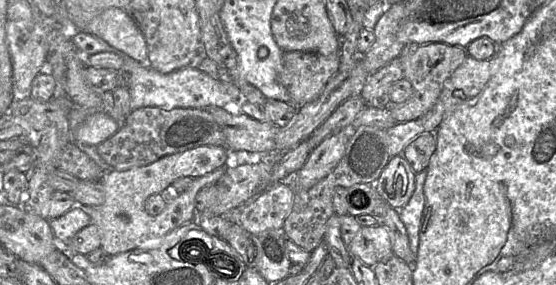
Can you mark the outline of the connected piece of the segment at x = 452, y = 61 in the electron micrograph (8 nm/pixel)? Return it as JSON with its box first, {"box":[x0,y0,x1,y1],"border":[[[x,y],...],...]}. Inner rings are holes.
{"box":[387,42,466,122],"border":[[[430,42],[422,45],[406,45],[398,56],[398,60],[403,70],[403,77],[413,87],[413,95],[402,103],[389,102],[387,109],[395,122],[414,120],[427,113],[439,98],[445,81],[463,63],[466,57],[466,48],[447,43]]]}

